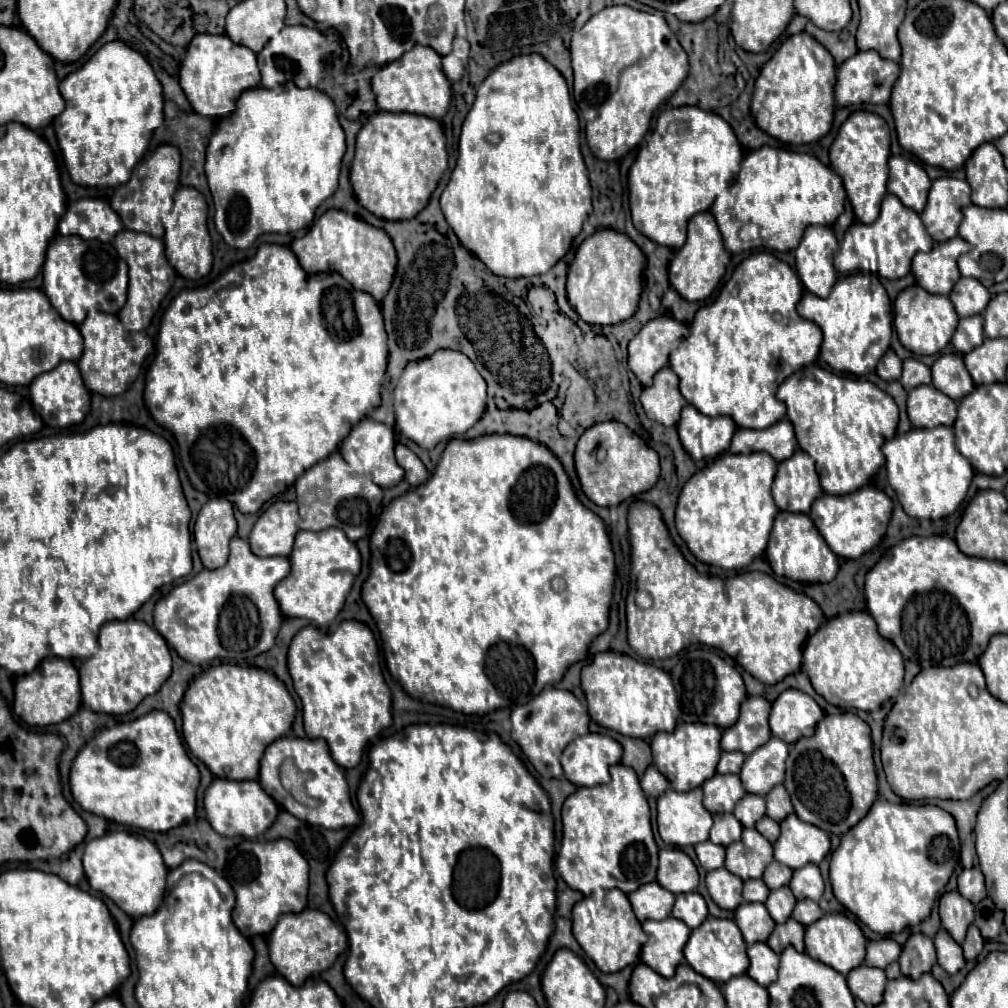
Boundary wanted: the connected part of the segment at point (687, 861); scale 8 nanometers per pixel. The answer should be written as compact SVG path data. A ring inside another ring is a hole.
M667 847L659 851L656 881L670 893L690 893L698 887L698 871L694 861L678 848Z

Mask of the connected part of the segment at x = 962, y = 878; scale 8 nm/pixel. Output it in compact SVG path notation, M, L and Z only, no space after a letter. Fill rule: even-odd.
M978 867L964 869L958 875L958 891L968 897L974 905L986 897L986 887L984 887L984 875L980 873Z

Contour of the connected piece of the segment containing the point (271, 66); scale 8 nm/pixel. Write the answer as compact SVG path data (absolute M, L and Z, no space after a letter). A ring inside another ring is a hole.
M302 25L294 27L284 27L276 37L272 37L264 49L258 53L258 65L262 73L262 85L264 87L276 87L286 81L294 81L298 87L318 87L322 73L324 73L324 63L322 59L330 55L332 51L338 51L334 37L322 35L316 29L308 29Z

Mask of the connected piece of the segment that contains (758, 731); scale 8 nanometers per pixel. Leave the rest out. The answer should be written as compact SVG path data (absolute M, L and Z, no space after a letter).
M746 697L746 701L740 705L738 721L722 733L722 749L740 749L744 755L748 755L752 753L752 749L764 745L764 741L768 741L768 737L772 735L768 727L768 713L770 703L764 697Z

